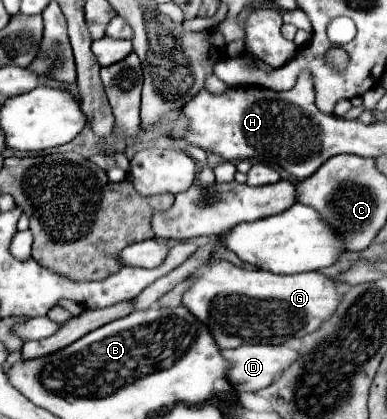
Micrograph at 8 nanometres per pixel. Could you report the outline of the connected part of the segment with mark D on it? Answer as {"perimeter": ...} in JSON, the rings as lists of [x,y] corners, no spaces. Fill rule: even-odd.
{"perimeter":[[[243,345],[225,349],[223,357],[233,363],[229,381],[237,391],[259,391],[291,367],[299,355],[285,345]]]}

